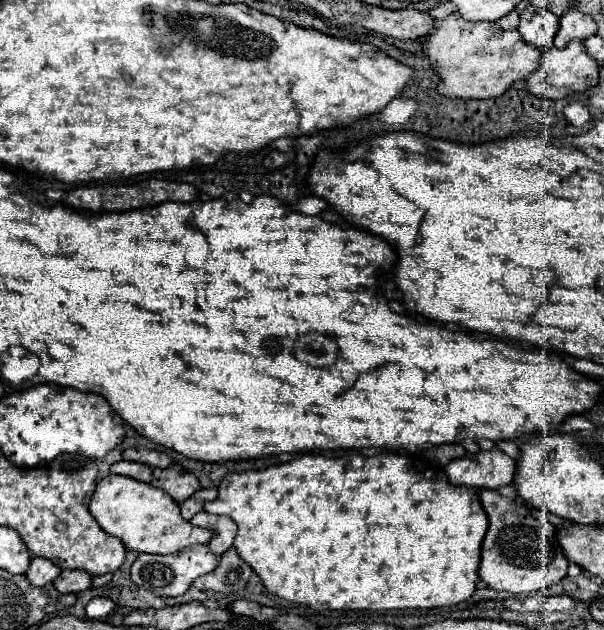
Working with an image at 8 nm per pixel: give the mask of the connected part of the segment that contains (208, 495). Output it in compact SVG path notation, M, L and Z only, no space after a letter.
M216 487L196 491L188 501L184 501L184 503L180 505L180 509L182 509L182 517L190 521L198 511L204 509L204 501L208 501L208 499L216 499L216 497L218 497L218 489L216 489Z

